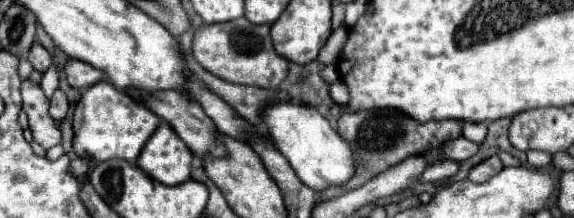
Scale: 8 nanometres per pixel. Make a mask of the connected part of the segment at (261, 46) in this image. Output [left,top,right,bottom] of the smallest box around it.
[193,18,289,90]

